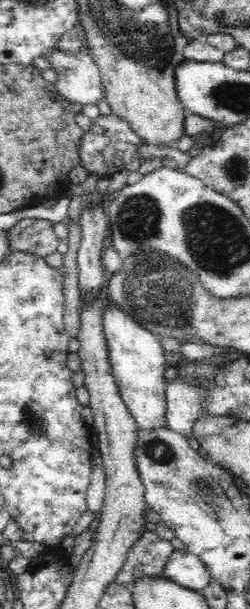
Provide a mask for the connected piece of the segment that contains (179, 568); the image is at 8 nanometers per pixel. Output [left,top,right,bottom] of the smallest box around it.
[163,550,212,593]

